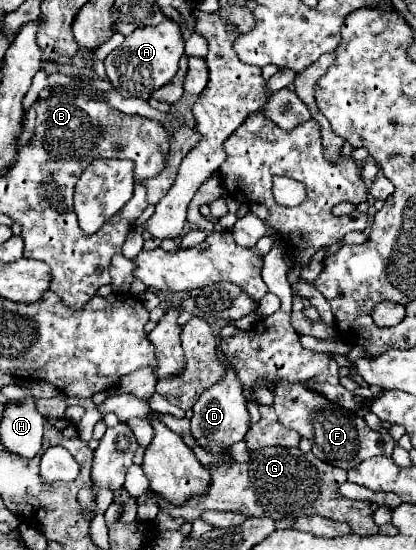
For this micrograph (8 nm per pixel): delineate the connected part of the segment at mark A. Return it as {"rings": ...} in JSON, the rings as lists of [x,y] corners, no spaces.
{"rings":[[[163,20],[157,26],[137,28],[133,34],[129,34],[125,38],[125,42],[121,44],[121,50],[115,48],[103,60],[105,70],[107,70],[107,78],[121,96],[149,100],[157,88],[161,88],[163,84],[167,84],[175,76],[179,58],[185,54],[183,46],[185,44],[183,44],[181,28],[173,20]]]}

